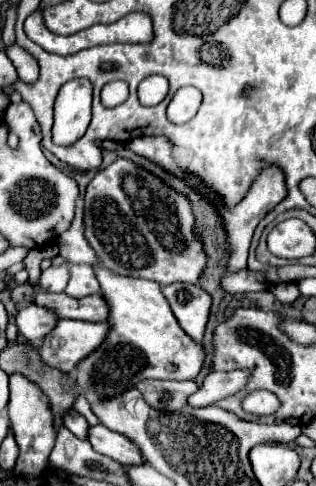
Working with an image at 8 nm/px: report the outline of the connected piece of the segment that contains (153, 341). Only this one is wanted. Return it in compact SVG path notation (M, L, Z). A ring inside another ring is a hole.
M94 267L104 299L110 303L112 329L106 341L76 369L76 383L92 399L122 393L142 379L196 379L204 367L206 351L178 325L156 281L120 277L104 267Z

